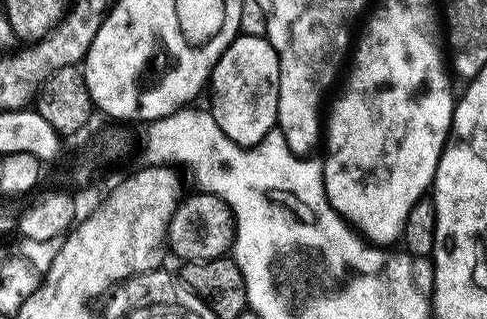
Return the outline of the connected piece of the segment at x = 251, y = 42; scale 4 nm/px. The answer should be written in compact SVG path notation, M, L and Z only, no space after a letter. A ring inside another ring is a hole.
M239 34L218 58L208 87L214 90L209 104L212 117L234 143L241 147L255 147L269 131L275 130L280 97L280 61L269 39Z

